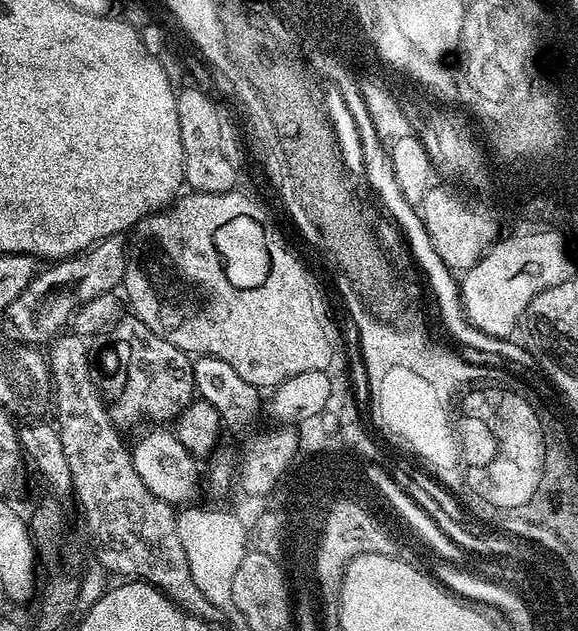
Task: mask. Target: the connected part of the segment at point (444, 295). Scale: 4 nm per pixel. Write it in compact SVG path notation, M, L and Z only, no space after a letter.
M323 47L317 53L311 52L310 58L306 59L305 62L313 72L315 70L323 77L324 81L337 86L341 91L347 109L351 112L351 116L353 116L353 120L357 124L359 138L361 138L366 185L370 185L375 190L376 198L383 203L384 210L388 212L386 215L390 217L394 225L402 233L407 251L411 253L416 269L418 269L422 279L425 281L426 291L429 293L430 299L431 296L435 299L435 308L439 311L439 320L443 323L444 330L457 343L464 344L465 347L472 348L475 352L484 352L487 356L496 356L497 359L504 360L513 371L520 372L525 379L540 379L541 369L536 364L533 354L527 351L522 343L515 341L514 344L514 339L485 334L485 330L481 330L476 324L467 319L467 312L463 309L463 293L460 281L457 279L456 273L452 272L449 266L445 266L445 262L441 262L441 254L437 254L437 250L433 250L433 242L429 242L429 230L425 230L425 222L419 216L418 207L411 204L409 198L405 198L401 186L398 185L396 175L393 172L390 151L378 136L375 126L373 126L373 120L369 116L369 110L367 110L362 96L360 83L353 75L343 71L341 65L336 63L332 56L326 54Z

